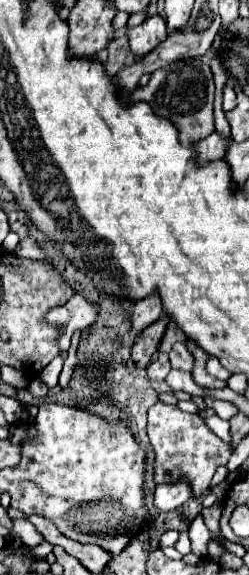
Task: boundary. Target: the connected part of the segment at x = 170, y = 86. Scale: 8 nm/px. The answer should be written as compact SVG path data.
M182 59L154 71L148 85L136 87L136 91L132 91L128 101L150 103L156 115L170 119L178 127L180 141L184 145L196 143L214 131L214 113L212 113L214 79L212 79L210 65L202 63L200 59Z

